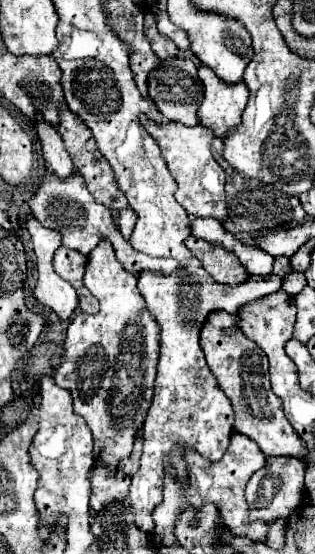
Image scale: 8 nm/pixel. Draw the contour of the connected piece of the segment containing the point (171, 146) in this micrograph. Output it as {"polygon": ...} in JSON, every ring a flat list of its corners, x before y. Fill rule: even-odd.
{"polygon":[[140,115,140,123,160,145,162,155,168,163,168,169,178,185,178,189,174,193,176,201,186,209,186,213,196,215,196,217,214,217,218,221,224,221,228,217,226,193,224,193,226,175,210,151,212,131,208,131,208,127,202,127,202,125,188,127,188,125,182,125,176,121,168,121,168,123,160,125,160,123,150,121,146,115]]}

